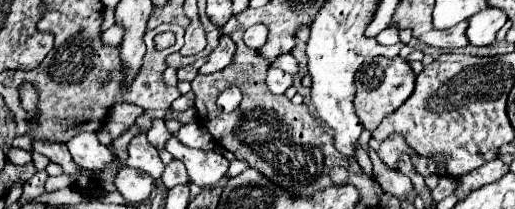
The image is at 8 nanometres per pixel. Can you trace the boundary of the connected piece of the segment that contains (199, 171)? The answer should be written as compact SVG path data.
M175 135L165 143L165 149L179 161L185 163L187 171L189 171L189 181L199 185L199 187L215 187L219 185L219 181L227 175L229 169L229 161L219 153L219 151L199 151L199 149L191 149L187 145L183 145Z

